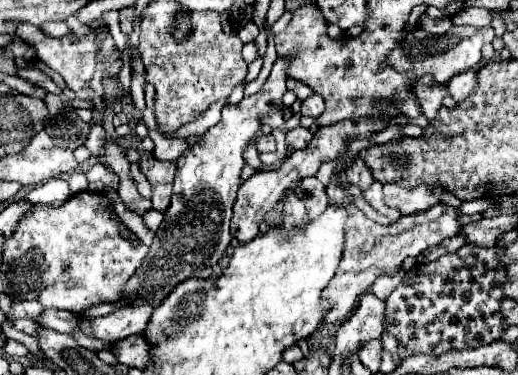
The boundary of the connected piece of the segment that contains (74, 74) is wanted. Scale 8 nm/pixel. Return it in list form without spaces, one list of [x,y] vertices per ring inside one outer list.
[[[17,25],[17,35],[19,35],[25,43],[29,43],[29,45],[33,45],[33,47],[37,49],[37,57],[39,57],[45,65],[49,65],[53,71],[57,71],[57,73],[63,75],[63,79],[67,81],[67,85],[69,85],[71,91],[81,91],[81,89],[87,89],[87,81],[93,77],[95,67],[101,67],[101,65],[97,63],[97,41],[99,41],[99,45],[105,41],[107,29],[101,27],[101,29],[89,33],[89,35],[83,37],[83,39],[79,39],[79,37],[75,37],[75,35],[65,35],[65,37],[61,37],[61,39],[53,39],[53,37],[49,37],[49,35],[43,35],[41,29],[37,29],[37,27],[33,27],[33,25]]]

